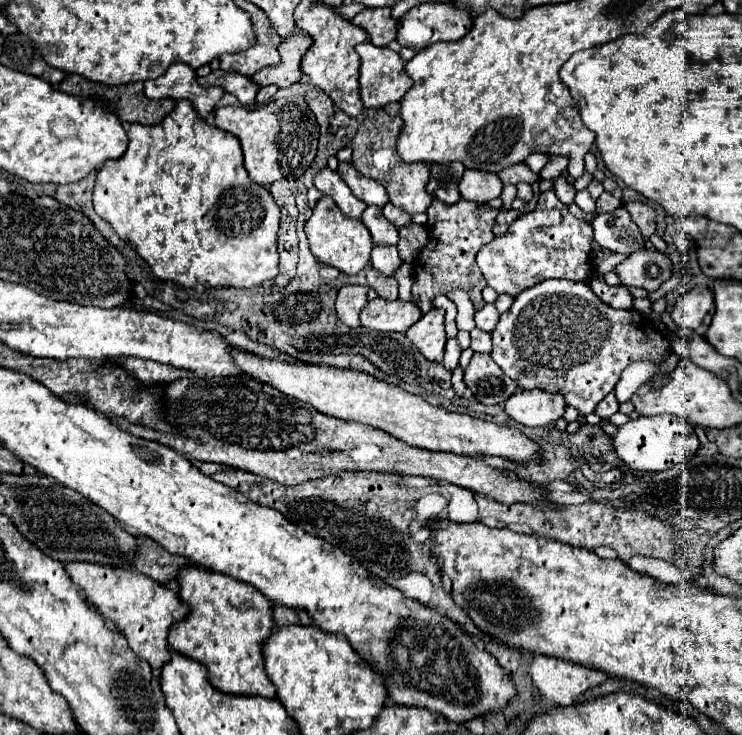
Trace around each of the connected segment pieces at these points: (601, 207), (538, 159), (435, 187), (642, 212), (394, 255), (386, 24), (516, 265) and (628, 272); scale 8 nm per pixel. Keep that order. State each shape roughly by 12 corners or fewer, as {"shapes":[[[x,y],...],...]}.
{"shapes":[[[610,192],[596,200],[598,214],[614,212],[622,206]],[[532,154],[526,166],[540,172],[548,164],[548,154]],[[462,162],[432,164],[428,194],[456,204]],[[628,202],[624,208],[644,238],[656,230],[656,212],[646,204]],[[374,246],[370,264],[390,276],[400,264],[396,246]],[[366,8],[352,22],[370,42],[388,46],[398,22],[390,8]],[[554,190],[476,262],[498,294],[586,282],[592,226]],[[640,250],[614,272],[624,286],[654,292],[672,276],[658,250]]]}

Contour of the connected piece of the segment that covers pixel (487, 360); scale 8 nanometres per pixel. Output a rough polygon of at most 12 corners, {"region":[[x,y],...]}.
{"region":[[474,354],[464,382],[482,404],[504,404],[516,382],[490,354]]}

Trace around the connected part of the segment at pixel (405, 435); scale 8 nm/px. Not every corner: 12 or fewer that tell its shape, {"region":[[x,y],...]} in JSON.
{"region":[[232,352],[254,380],[424,450],[528,462],[516,428],[364,372]]}

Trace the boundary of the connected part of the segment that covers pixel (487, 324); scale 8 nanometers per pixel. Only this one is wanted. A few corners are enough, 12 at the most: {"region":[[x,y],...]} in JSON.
{"region":[[494,304],[476,312],[476,326],[492,332],[500,320]]}

